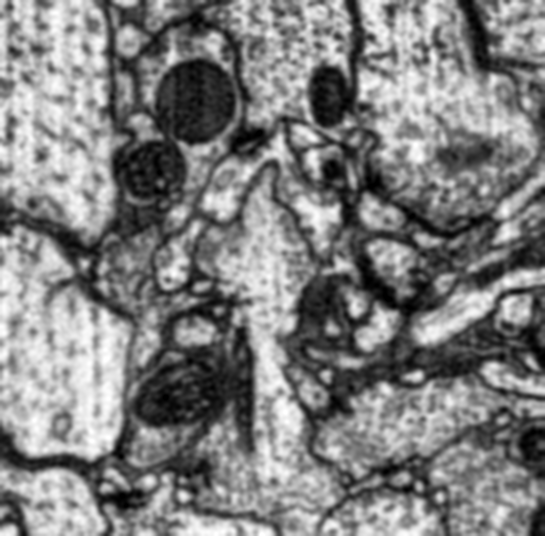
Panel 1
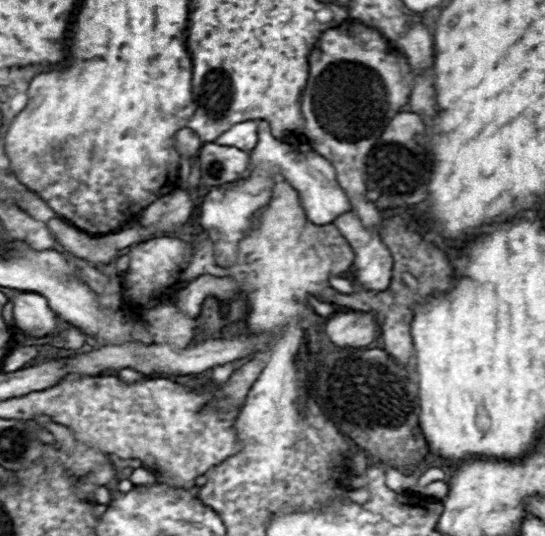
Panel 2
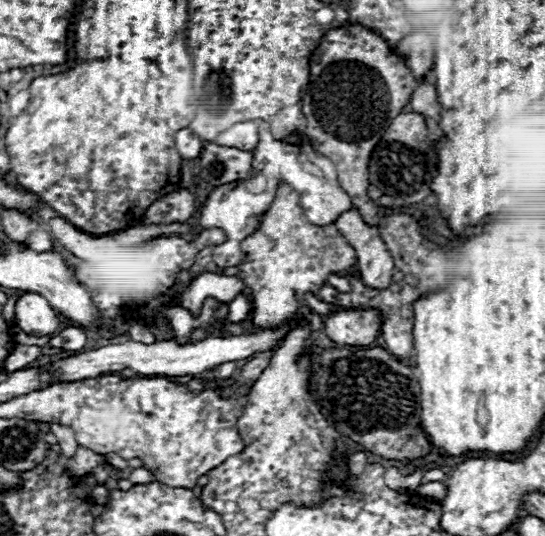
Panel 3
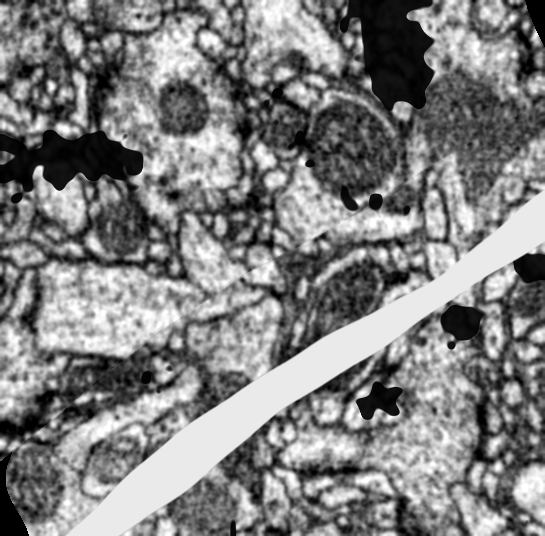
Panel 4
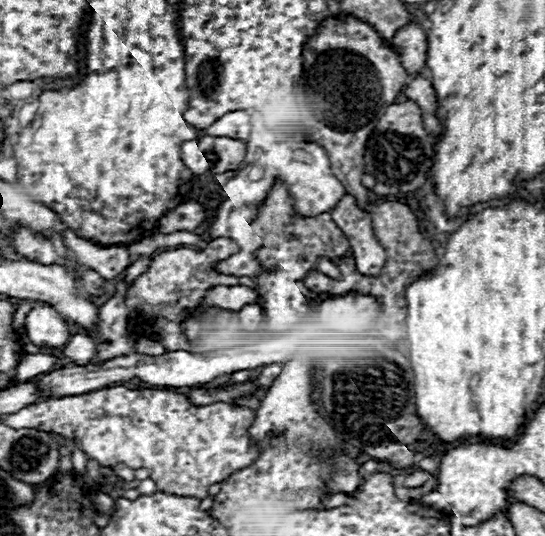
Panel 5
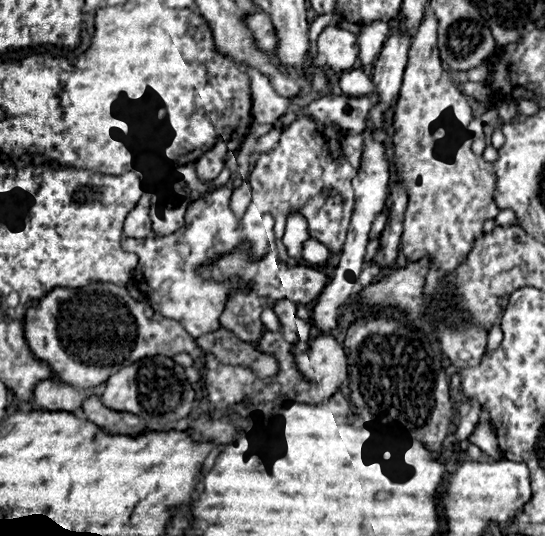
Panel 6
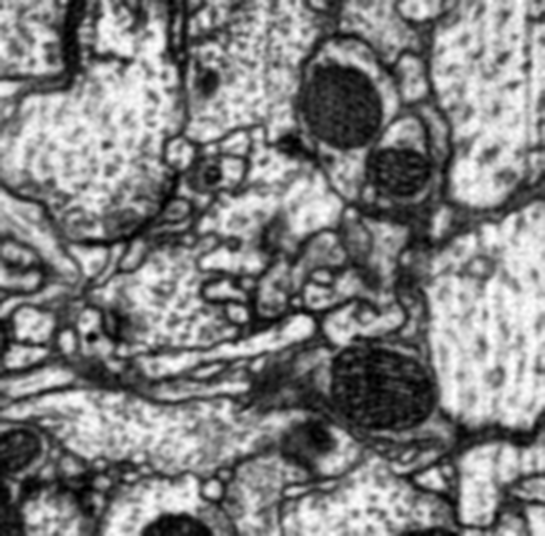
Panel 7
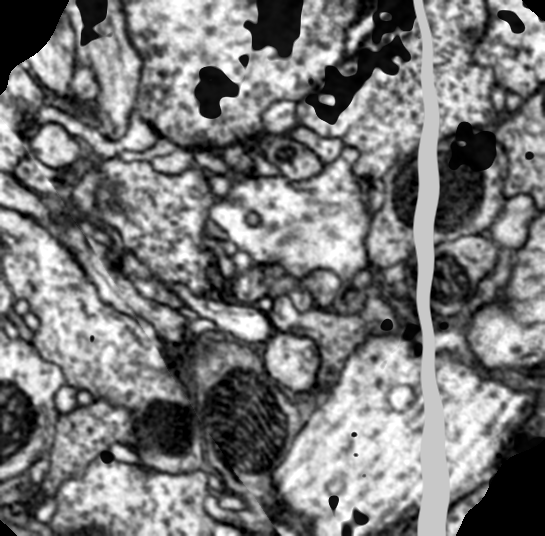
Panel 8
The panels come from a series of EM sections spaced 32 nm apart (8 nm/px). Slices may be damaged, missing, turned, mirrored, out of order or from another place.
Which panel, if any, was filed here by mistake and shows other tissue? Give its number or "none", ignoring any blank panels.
4

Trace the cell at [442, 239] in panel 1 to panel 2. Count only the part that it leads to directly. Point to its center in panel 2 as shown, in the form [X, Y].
[124, 239]

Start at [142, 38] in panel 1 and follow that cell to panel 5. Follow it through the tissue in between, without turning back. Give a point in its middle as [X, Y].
[410, 41]

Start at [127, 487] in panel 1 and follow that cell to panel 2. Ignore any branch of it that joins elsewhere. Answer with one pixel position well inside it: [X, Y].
[434, 474]

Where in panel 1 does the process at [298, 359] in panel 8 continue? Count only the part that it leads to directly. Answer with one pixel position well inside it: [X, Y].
[199, 332]

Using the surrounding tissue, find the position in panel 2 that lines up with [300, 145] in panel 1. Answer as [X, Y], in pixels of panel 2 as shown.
[244, 145]

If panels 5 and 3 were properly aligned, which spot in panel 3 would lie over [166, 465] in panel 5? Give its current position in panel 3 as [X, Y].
[158, 454]

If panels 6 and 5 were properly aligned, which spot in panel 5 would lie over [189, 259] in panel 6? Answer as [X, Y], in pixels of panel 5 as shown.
[269, 178]

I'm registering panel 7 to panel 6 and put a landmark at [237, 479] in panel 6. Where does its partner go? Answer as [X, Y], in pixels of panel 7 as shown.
[504, 243]

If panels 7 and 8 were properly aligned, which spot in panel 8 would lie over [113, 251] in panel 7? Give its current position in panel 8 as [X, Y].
[159, 143]

